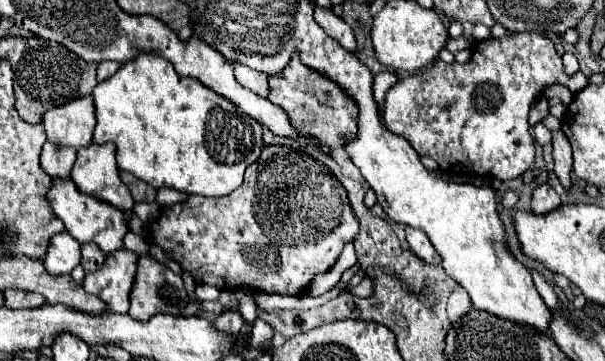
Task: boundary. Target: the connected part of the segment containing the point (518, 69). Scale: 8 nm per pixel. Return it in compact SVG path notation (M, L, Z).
M511 33L501 39L485 39L475 43L471 61L465 65L447 65L437 59L431 69L395 83L385 97L385 125L395 135L405 137L419 155L429 155L435 159L441 171L455 167L507 181L523 175L533 165L535 143L529 133L527 115L535 103L535 97L543 89L557 83L567 87L571 93L577 93L585 89L589 81L583 71L577 71L575 75L567 75L563 71L561 55L555 51L553 41L545 33Z

